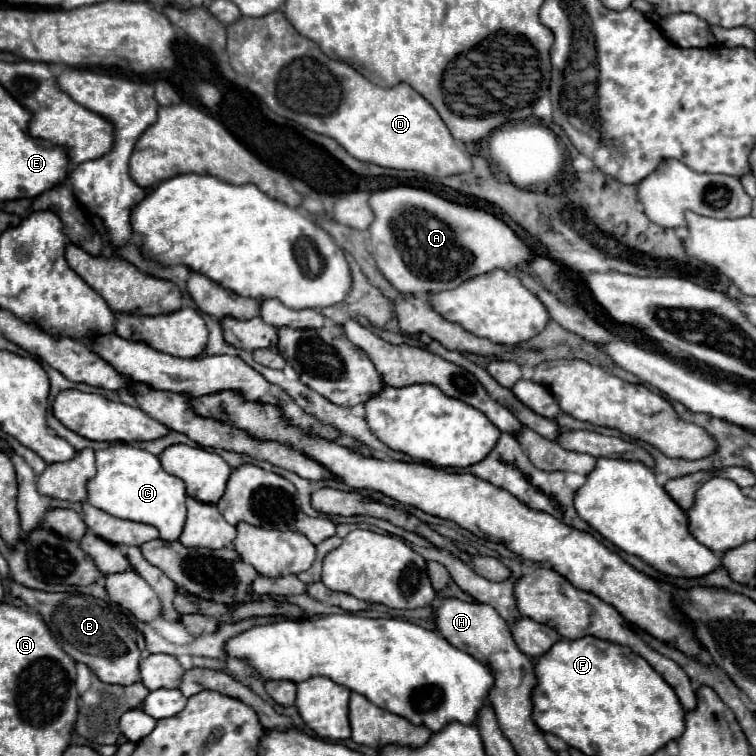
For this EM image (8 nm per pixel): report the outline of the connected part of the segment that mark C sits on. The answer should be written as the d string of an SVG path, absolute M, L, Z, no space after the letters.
M114 444L96 452L96 476L88 482L88 502L116 518L158 528L160 540L178 540L186 524L186 486L164 472L158 456L130 444Z

